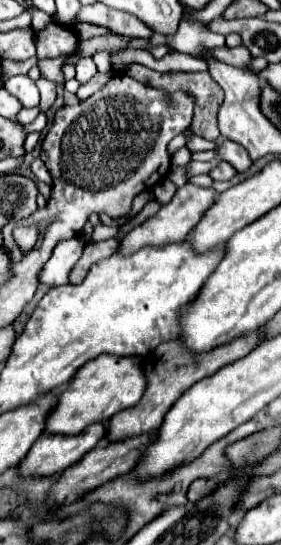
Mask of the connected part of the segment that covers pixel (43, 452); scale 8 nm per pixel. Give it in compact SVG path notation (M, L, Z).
M92 424L76 436L66 434L42 434L28 456L20 460L20 476L54 476L76 464L86 452L90 452L106 434L104 424Z

